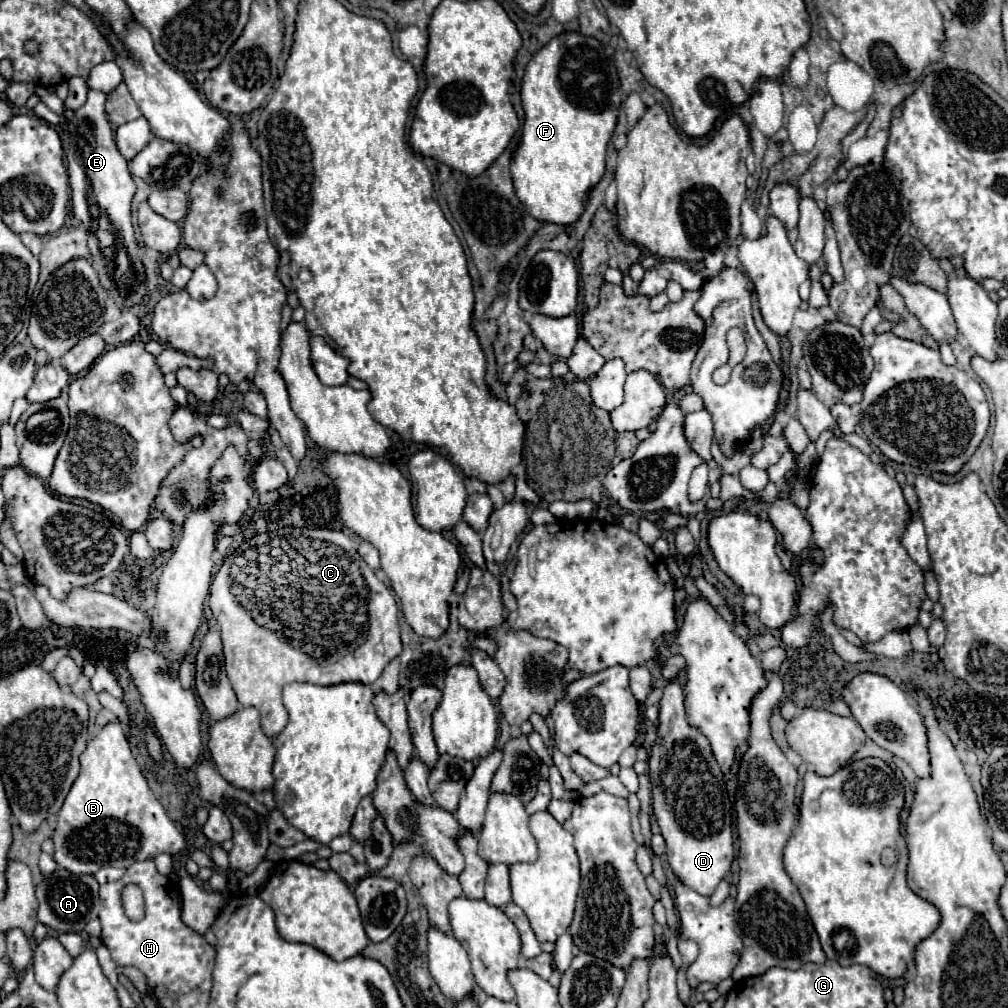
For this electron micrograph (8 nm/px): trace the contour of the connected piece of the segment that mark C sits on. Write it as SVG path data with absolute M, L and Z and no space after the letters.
M280 527L276 531L254 535L234 549L210 583L208 607L220 629L224 645L224 667L232 689L242 707L256 707L262 715L262 731L268 737L278 735L284 725L282 687L294 681L328 685L332 681L312 681L310 665L334 665L344 655L358 649L368 639L380 643L380 655L400 655L398 607L390 589L360 559L358 545L342 531Z

